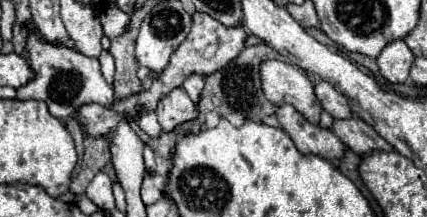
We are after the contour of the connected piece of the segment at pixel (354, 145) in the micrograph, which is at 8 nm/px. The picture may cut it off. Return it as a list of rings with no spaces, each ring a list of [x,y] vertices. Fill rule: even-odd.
[[[359,117],[335,119],[331,129],[345,143],[345,147],[353,149],[357,155],[365,155],[371,151],[393,151],[393,147]]]

